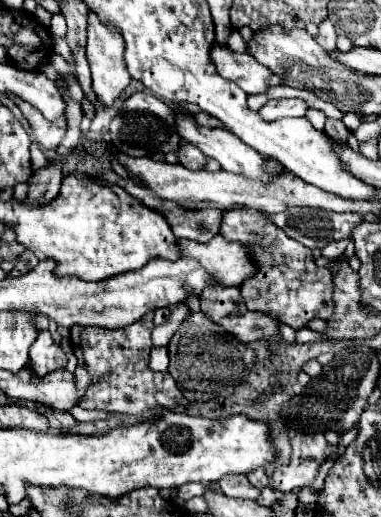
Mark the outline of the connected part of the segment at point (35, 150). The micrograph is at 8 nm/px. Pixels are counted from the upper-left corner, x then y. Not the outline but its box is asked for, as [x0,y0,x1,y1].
[31,145,49,173]

